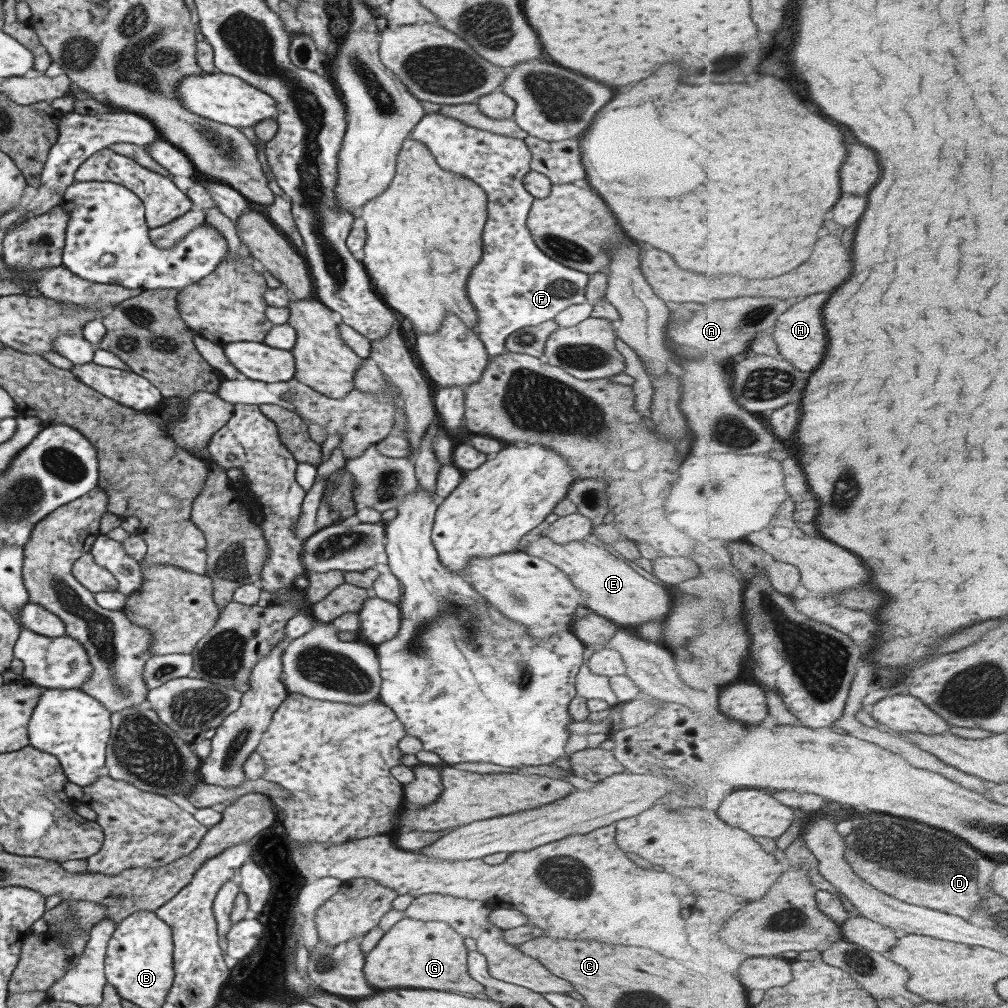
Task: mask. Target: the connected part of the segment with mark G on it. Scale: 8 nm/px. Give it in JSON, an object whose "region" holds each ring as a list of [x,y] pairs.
{"region":[[[404,916],[365,956],[363,971],[376,990],[416,988],[462,994],[486,992],[484,985],[470,976],[465,937],[449,924],[438,920],[422,921]]]}

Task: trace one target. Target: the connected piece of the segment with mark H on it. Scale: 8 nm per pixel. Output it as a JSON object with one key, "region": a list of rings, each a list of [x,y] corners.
{"region":[[[820,292],[816,296],[810,295],[803,298],[786,314],[783,314],[774,327],[774,336],[784,358],[793,362],[800,370],[806,370],[806,372],[818,370],[822,360],[826,358],[830,338],[828,338],[828,330],[826,330],[826,322],[824,322],[824,308],[830,298],[832,298],[832,292]]]}

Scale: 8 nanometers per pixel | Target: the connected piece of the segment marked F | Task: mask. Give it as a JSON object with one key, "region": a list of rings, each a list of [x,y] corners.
{"region":[[[440,111],[425,114],[408,139],[428,146],[436,162],[444,170],[468,177],[479,184],[486,193],[488,218],[483,230],[483,255],[471,270],[465,289],[479,318],[476,325],[477,333],[490,358],[506,352],[506,339],[514,331],[538,326],[547,320],[555,320],[555,316],[568,306],[586,301],[585,292],[589,275],[568,268],[546,256],[536,246],[528,230],[527,218],[535,199],[523,185],[525,176],[531,171],[531,152],[522,139],[466,126],[458,119],[442,115]]]}

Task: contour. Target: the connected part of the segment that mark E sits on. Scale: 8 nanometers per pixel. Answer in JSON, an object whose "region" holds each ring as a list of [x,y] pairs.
{"region":[[[541,534],[530,543],[523,543],[522,548],[530,556],[550,562],[562,570],[570,578],[572,586],[587,594],[584,606],[596,615],[606,617],[612,624],[640,627],[650,622],[660,622],[660,618],[664,618],[668,612],[670,596],[662,586],[646,580],[619,556],[590,544],[588,540],[556,544],[556,541]]]}

